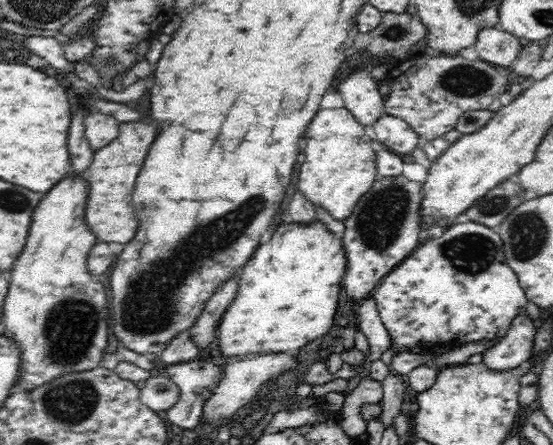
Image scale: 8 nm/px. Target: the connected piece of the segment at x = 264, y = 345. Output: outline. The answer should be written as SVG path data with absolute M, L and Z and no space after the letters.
M320 222L303 226L290 223L276 227L277 231L269 243L261 245L251 261L241 271L239 291L235 301L223 313L217 327L217 345L220 355L247 355L247 353L281 353L291 349L301 349L315 339L323 337L335 321L339 291L343 287L341 279L345 272L345 250L339 238L325 229Z

